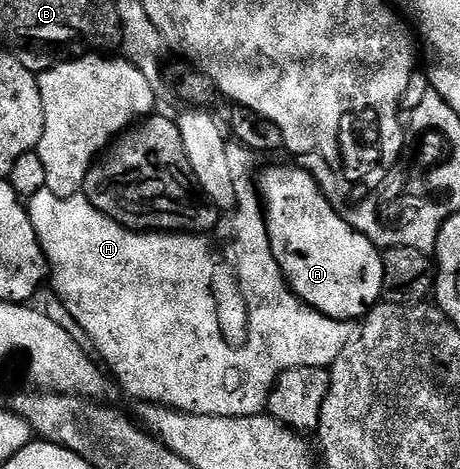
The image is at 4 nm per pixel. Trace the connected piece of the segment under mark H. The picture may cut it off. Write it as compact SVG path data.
M238 144L228 145L227 155L229 156L229 172L233 172L233 180L235 181L235 208L220 221L213 236L210 233L136 232L128 230L126 226L113 221L97 208L93 208L93 204L89 204L89 200L83 197L82 193L62 198L45 189L34 194L26 203L26 208L33 228L37 232L37 240L41 244L44 256L47 258L50 285L55 285L56 295L53 291L47 290L48 288L40 289L37 295L38 309L42 310L45 316L49 316L49 320L53 320L53 324L58 324L73 339L73 344L77 344L87 354L98 355L102 365L110 371L114 381L121 387L122 393L124 390L125 393L140 398L138 400L140 403L168 406L171 410L180 410L183 414L248 418L264 409L264 399L270 394L271 386L281 372L285 372L289 368L301 368L302 366L330 367L331 363L337 360L337 356L341 356L341 348L345 348L345 344L349 344L353 326L352 323L342 322L317 312L312 306L302 302L291 291L281 268L277 264L277 260L273 256L273 248L267 235L267 219L263 203L256 183L253 181L253 174L251 178L251 165L254 164L256 155L246 146Z

